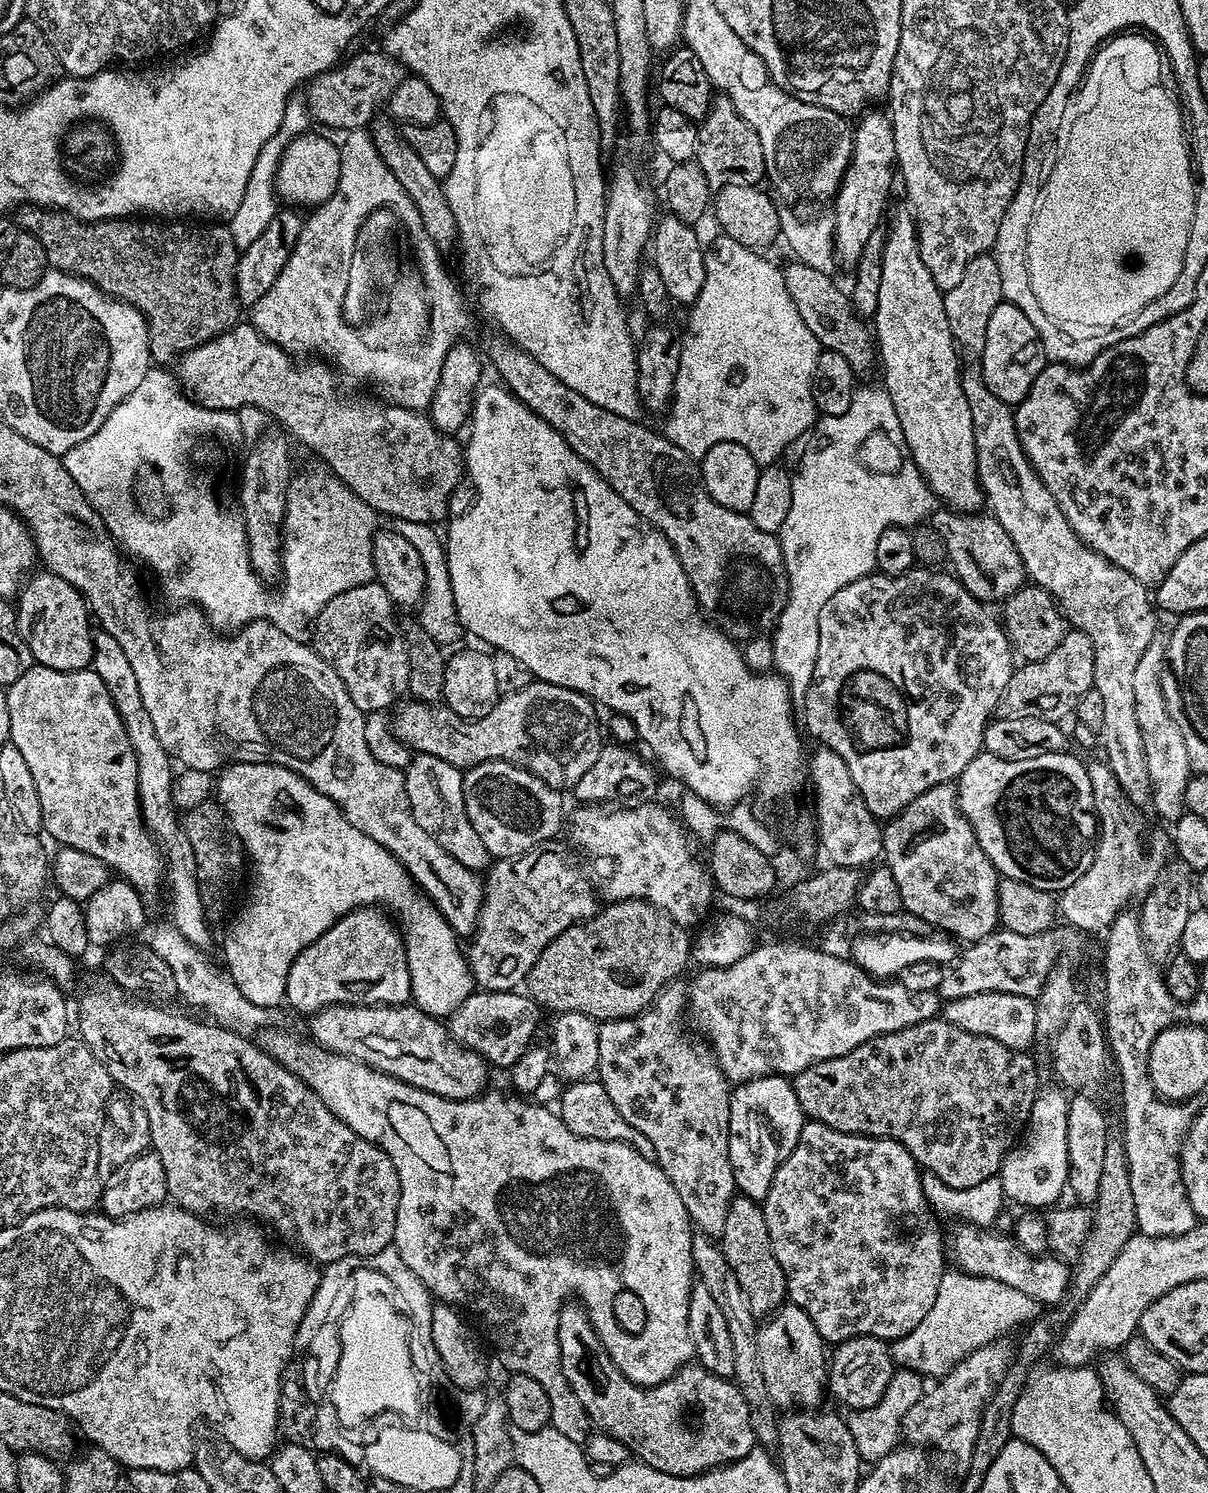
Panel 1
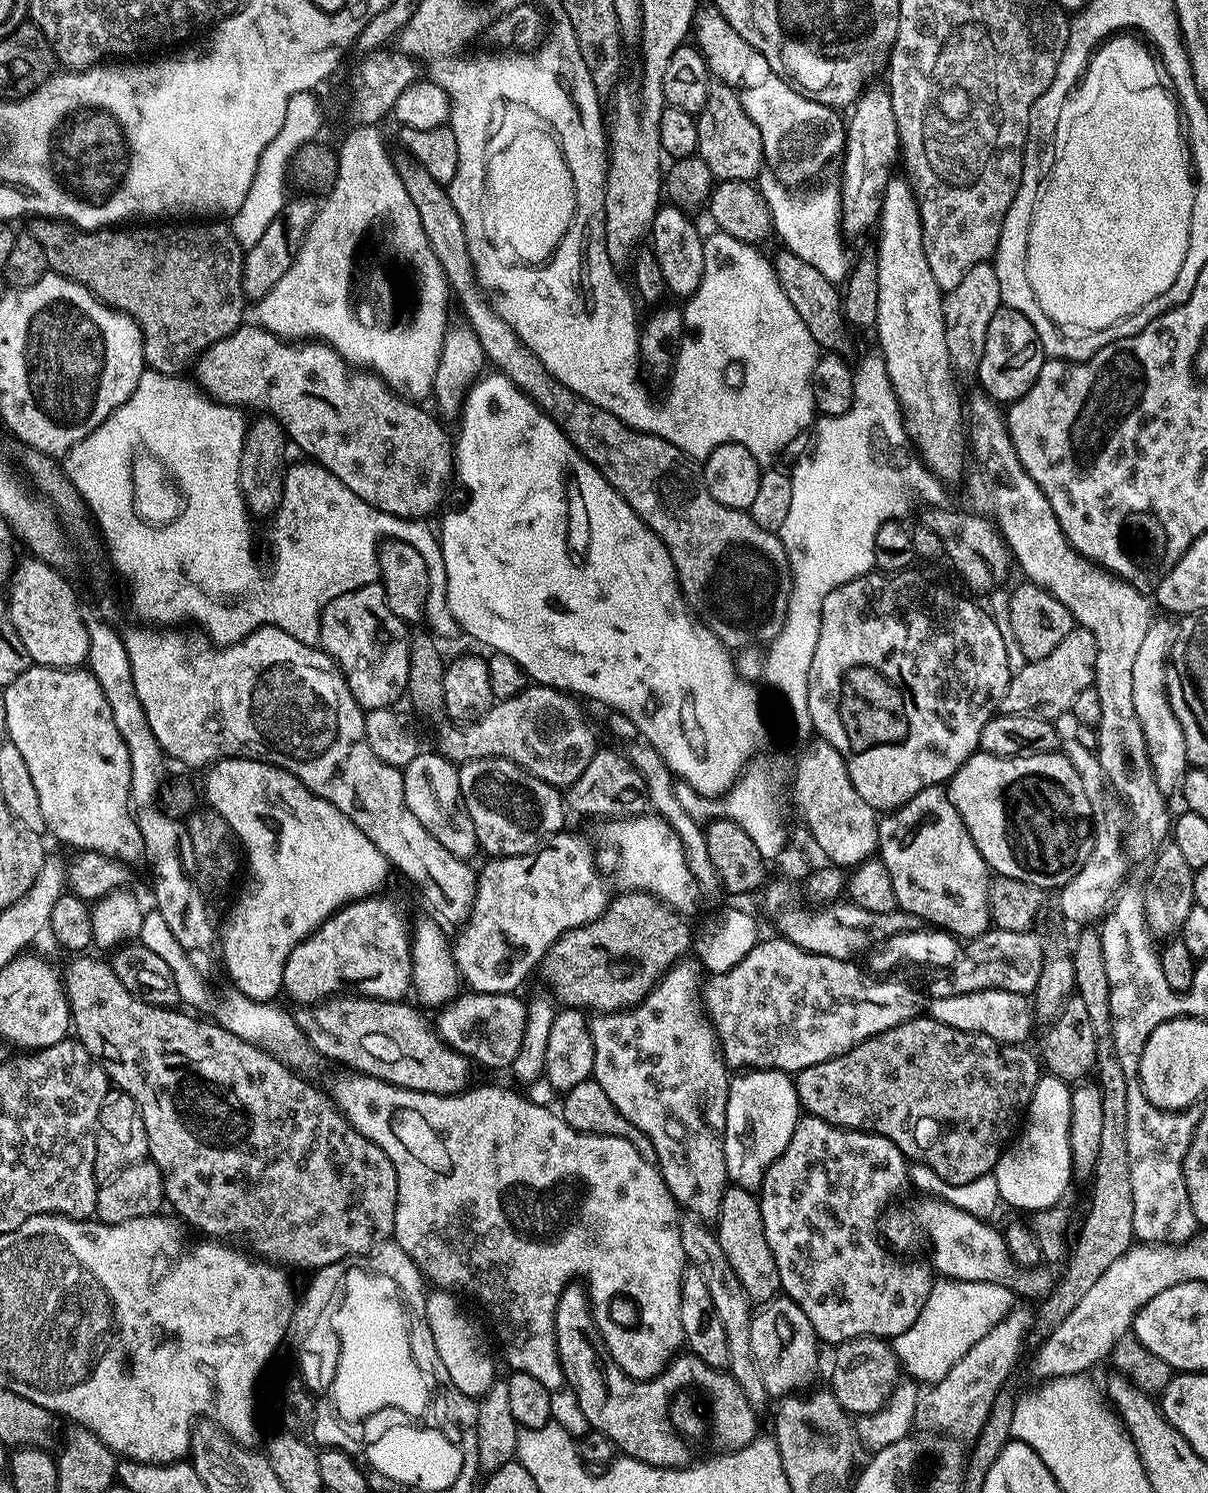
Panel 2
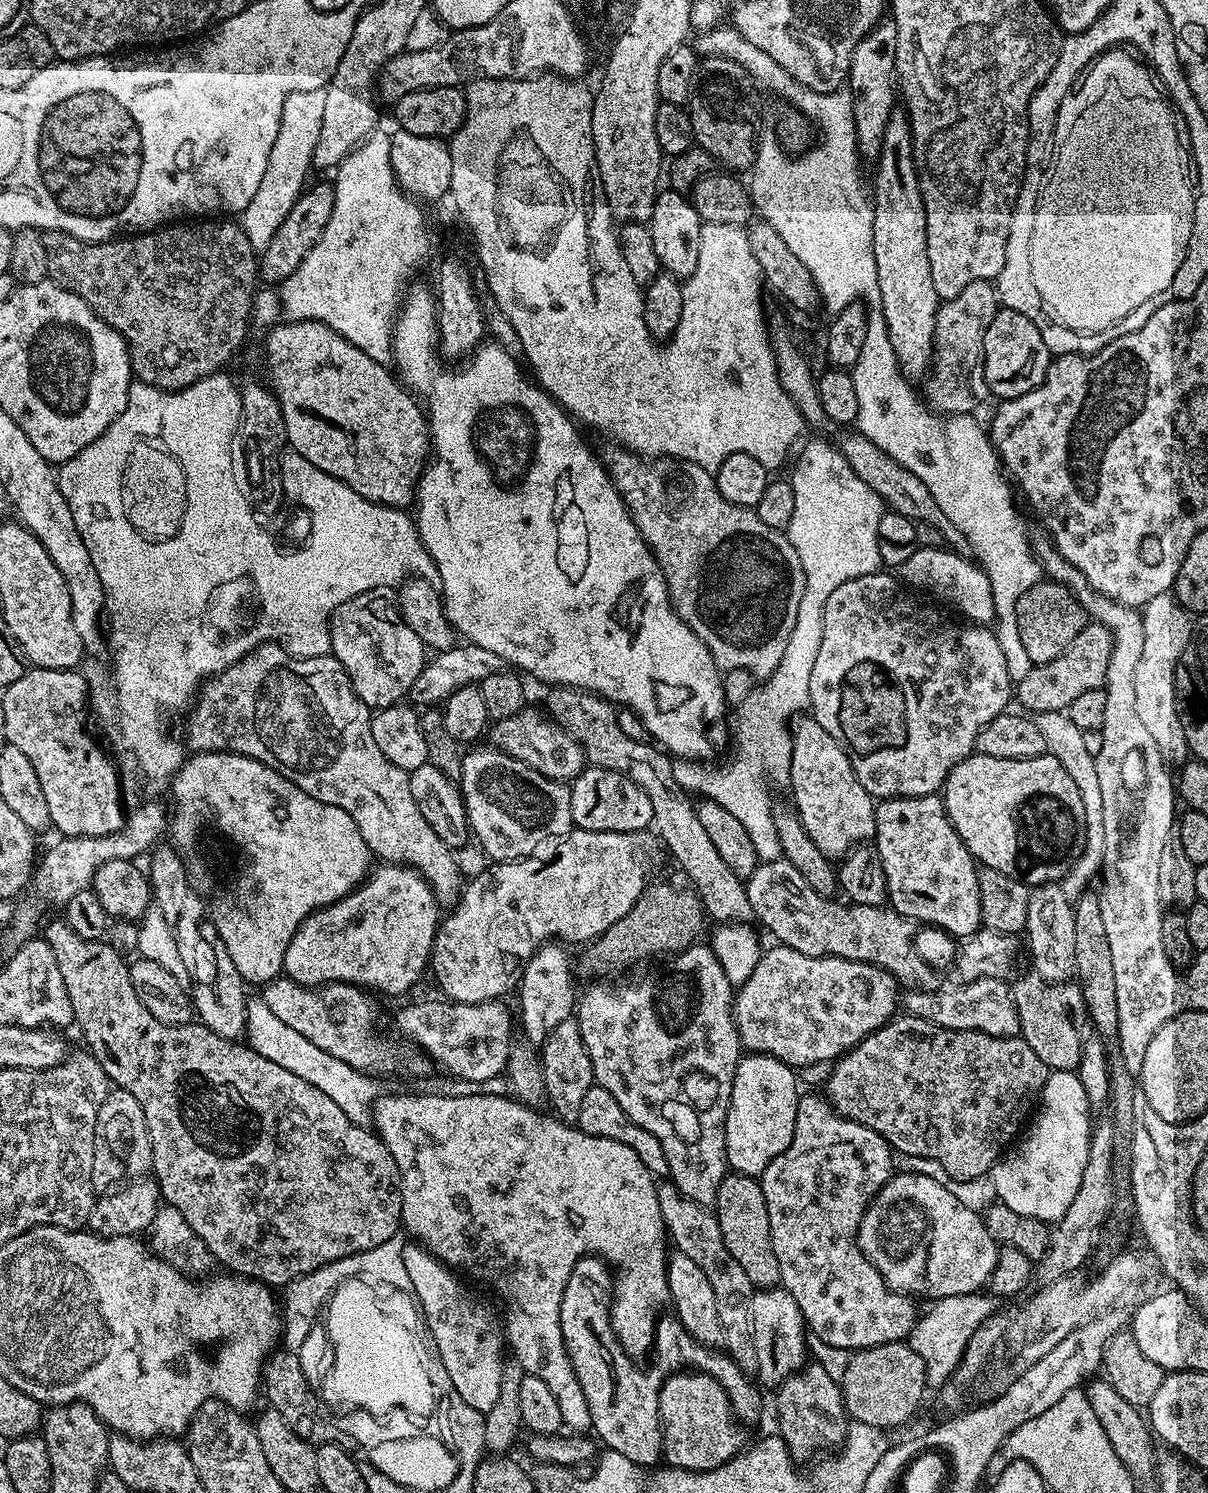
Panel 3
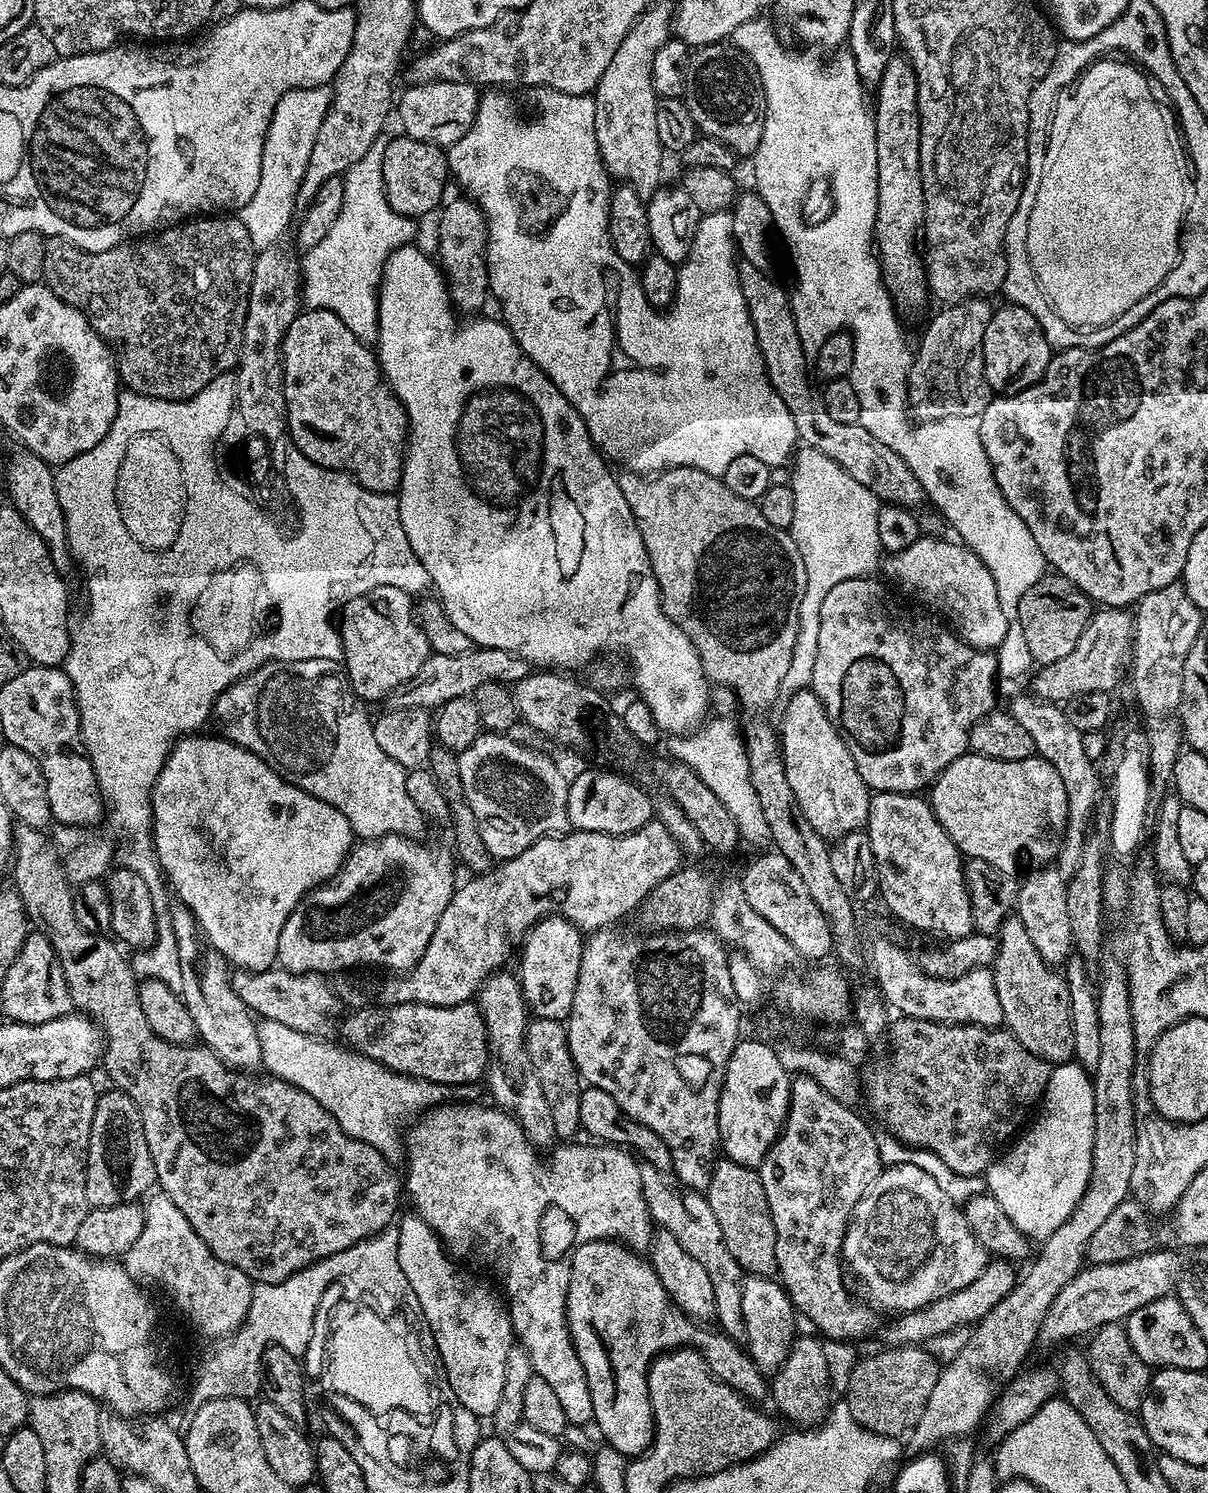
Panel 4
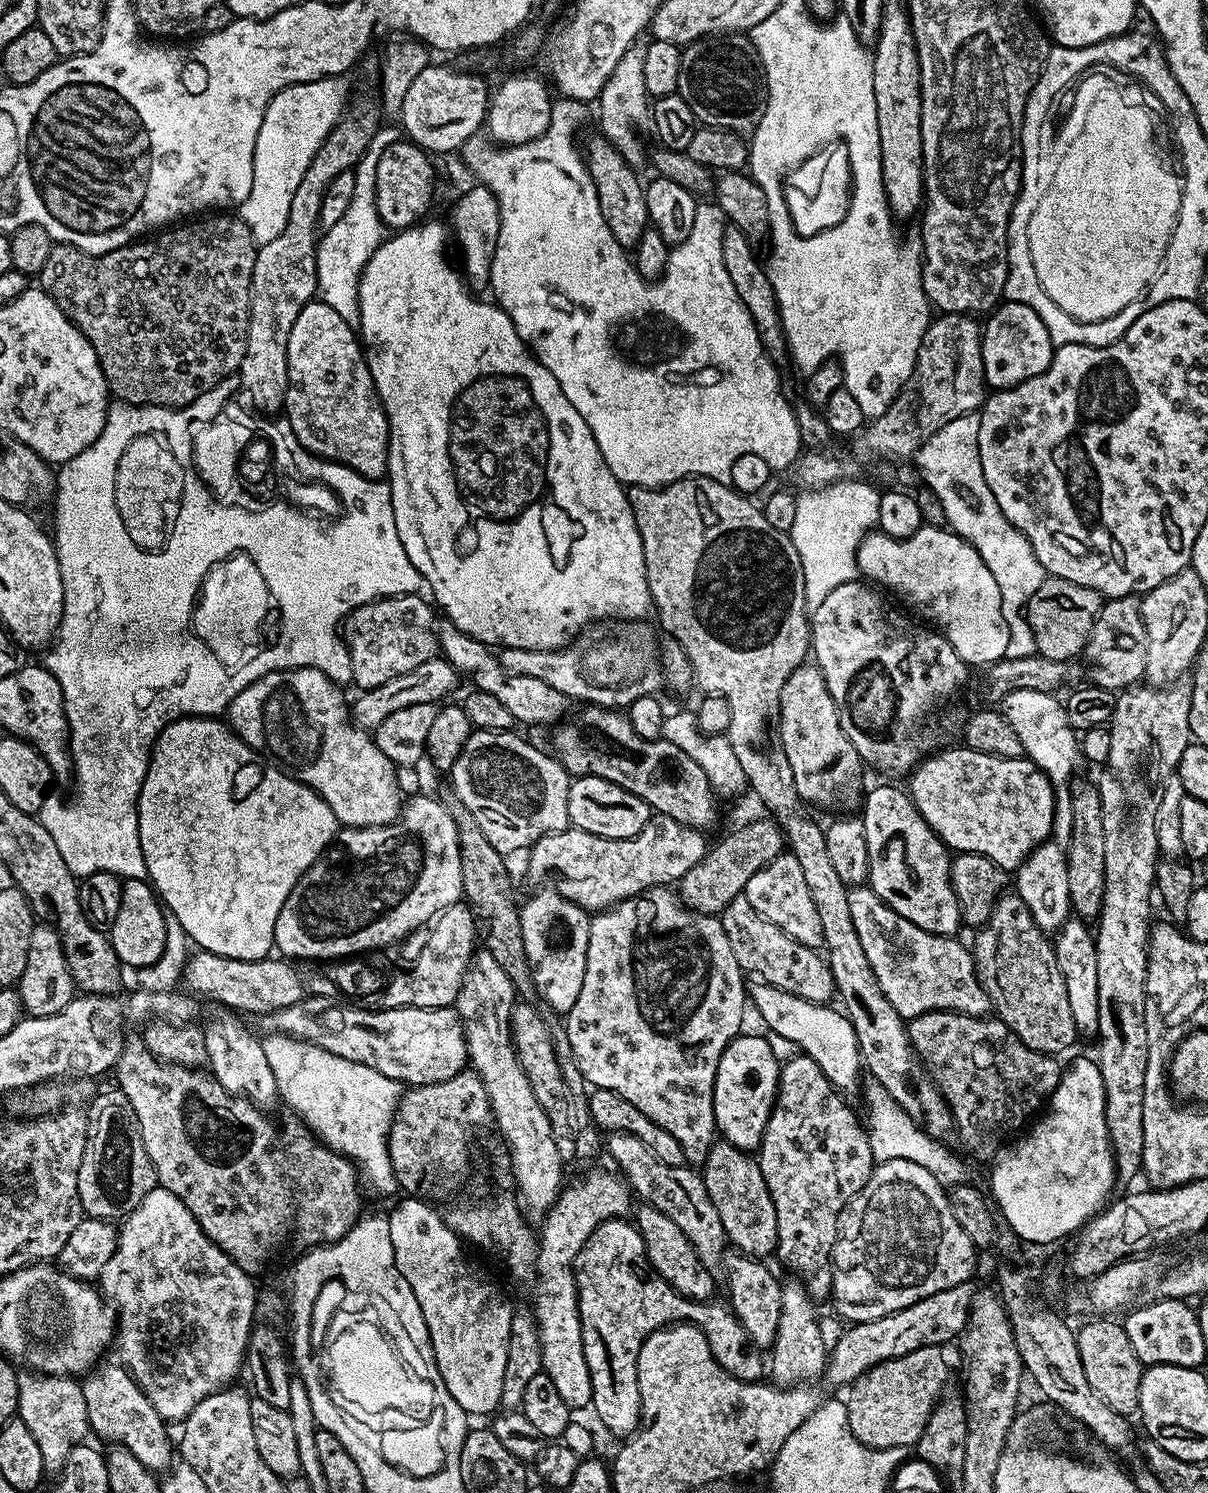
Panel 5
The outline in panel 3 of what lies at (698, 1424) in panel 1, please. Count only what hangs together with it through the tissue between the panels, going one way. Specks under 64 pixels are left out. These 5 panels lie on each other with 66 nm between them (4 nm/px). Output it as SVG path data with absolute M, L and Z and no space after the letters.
M581 1256L560 1299L560 1326L568 1361L580 1387L587 1419L588 1416L592 1419L591 1431L605 1449L623 1454L630 1458L630 1462L641 1466L655 1465L661 1459L660 1383L665 1379L668 1367L676 1370L684 1365L698 1372L707 1372L722 1386L737 1420L751 1426L759 1418L761 1385L740 1369L743 1368L741 1361L733 1360L720 1348L711 1348L694 1339L675 1315L661 1315L657 1319L654 1341L656 1368L643 1372L636 1365L639 1363L624 1352L608 1320L612 1282L613 1277L605 1261L598 1256Z

